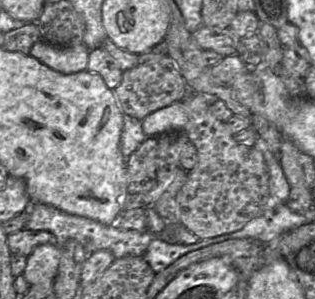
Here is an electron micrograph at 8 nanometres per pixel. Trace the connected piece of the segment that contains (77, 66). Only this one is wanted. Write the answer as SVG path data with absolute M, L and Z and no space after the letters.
M39 40L32 46L29 55L57 72L72 74L87 69L89 51L84 44L58 47Z

